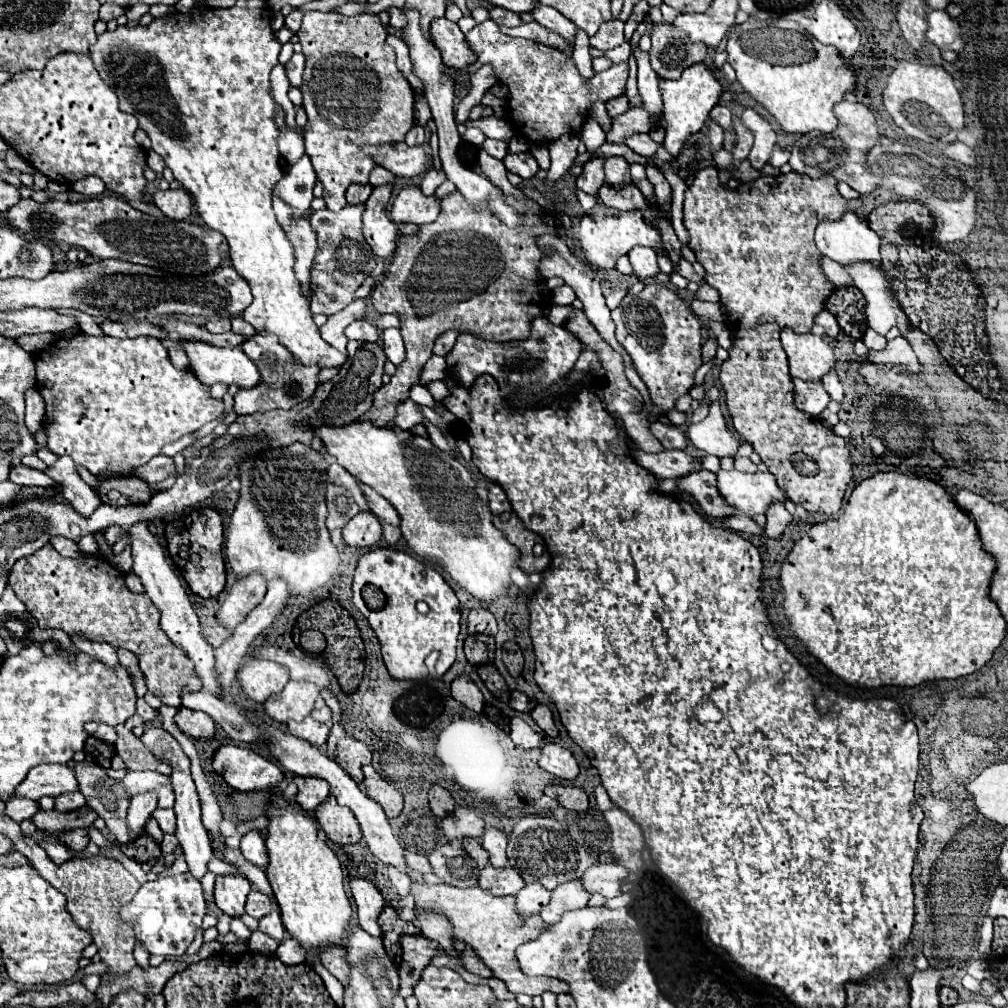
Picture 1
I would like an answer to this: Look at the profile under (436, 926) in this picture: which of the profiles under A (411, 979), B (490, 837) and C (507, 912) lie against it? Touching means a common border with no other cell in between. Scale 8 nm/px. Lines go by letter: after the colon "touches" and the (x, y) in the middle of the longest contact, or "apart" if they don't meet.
A: touches (430, 939)
B: apart
C: touches (444, 915)

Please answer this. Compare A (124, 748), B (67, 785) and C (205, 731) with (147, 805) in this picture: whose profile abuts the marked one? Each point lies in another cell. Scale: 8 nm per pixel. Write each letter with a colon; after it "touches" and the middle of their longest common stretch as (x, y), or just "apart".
A: apart
B: apart
C: apart

